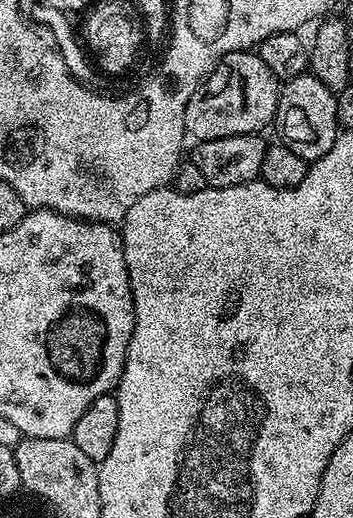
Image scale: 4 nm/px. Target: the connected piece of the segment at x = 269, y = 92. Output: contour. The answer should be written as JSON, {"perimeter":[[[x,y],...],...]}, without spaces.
{"perimeter":[[[232,51],[221,58],[195,93],[191,93],[185,110],[186,132],[197,141],[264,132],[264,127],[276,120],[280,96],[281,87],[275,73],[263,65],[256,53]]]}

